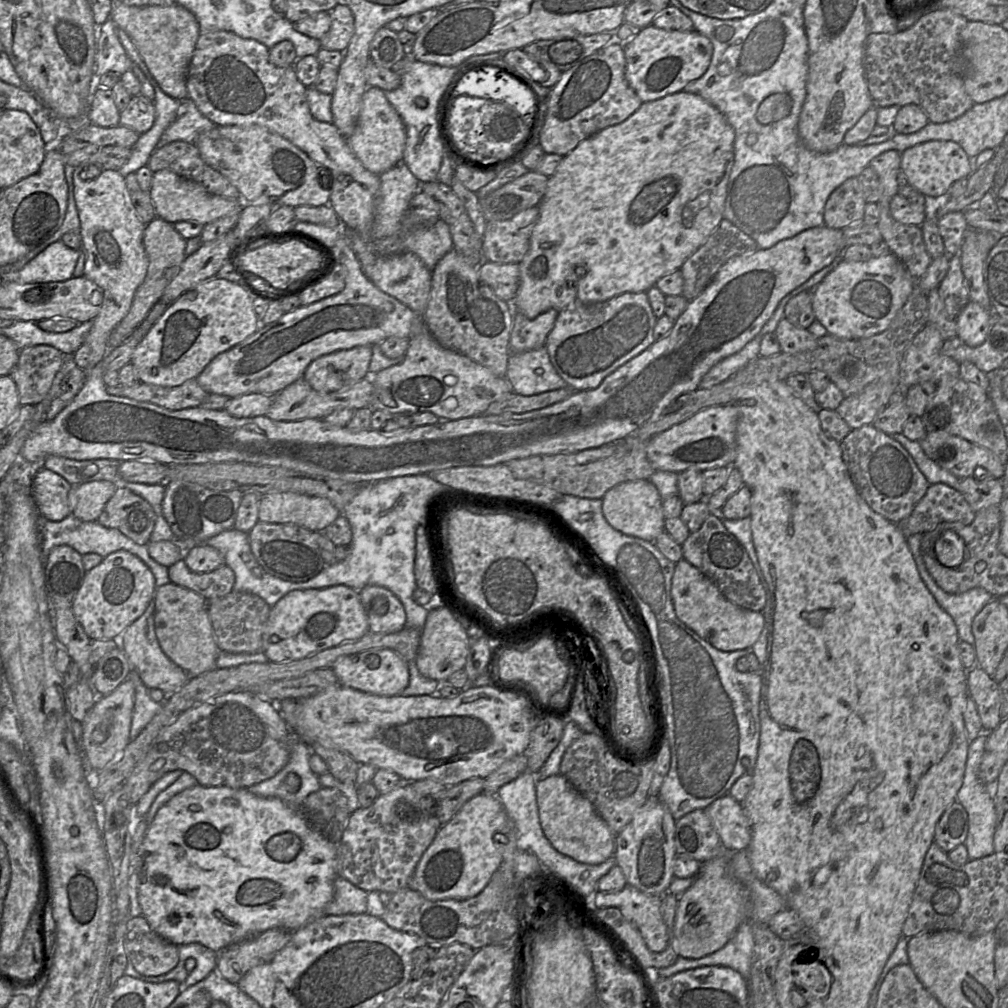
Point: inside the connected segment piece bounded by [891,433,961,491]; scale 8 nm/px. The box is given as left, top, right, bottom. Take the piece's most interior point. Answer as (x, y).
(932, 471)

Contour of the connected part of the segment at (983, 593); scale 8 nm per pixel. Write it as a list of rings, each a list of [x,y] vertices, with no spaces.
[[[914,534],[906,538],[920,577],[940,607],[953,618],[960,640],[974,646],[973,619],[994,597],[983,588],[972,588],[957,595],[942,590],[929,574],[923,561],[921,541],[924,536],[922,534]]]

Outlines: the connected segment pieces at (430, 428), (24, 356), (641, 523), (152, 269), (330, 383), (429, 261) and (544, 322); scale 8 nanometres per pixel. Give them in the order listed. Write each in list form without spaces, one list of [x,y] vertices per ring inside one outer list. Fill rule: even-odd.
[[[821,225],[780,241],[769,249],[758,249],[732,257],[701,294],[689,301],[683,313],[674,320],[674,326],[667,336],[654,341],[645,351],[617,368],[597,388],[573,391],[567,399],[545,408],[520,414],[480,415],[443,421],[393,433],[372,429],[353,432],[346,427],[331,425],[324,419],[277,421],[266,415],[237,418],[224,409],[209,410],[198,406],[170,410],[150,402],[110,395],[103,380],[105,372],[101,360],[86,371],[85,384],[77,396],[55,418],[44,421],[30,434],[20,457],[37,467],[44,467],[44,461],[50,455],[74,460],[115,459],[155,461],[162,464],[244,462],[256,466],[284,467],[313,477],[349,483],[374,483],[454,467],[494,466],[514,459],[599,448],[633,434],[651,418],[658,418],[679,396],[696,391],[702,378],[714,365],[739,352],[760,332],[786,295],[830,265],[836,257],[842,255],[846,247],[842,230]]]
[[[45,344],[20,350],[18,362],[9,375],[17,386],[21,406],[44,400],[64,358],[60,350]]]
[[[649,480],[627,481],[608,490],[602,500],[602,512],[607,522],[617,531],[647,541],[655,541],[664,531],[663,499]]]
[[[159,217],[154,218],[145,227],[143,244],[149,257],[147,275],[138,287],[128,314],[119,323],[129,336],[147,317],[151,309],[161,299],[166,287],[179,271],[180,265],[186,258],[185,248],[187,240],[175,229],[174,224]]]
[[[357,346],[312,361],[302,379],[320,393],[331,393],[367,378],[372,346]]]
[[[441,219],[431,226],[411,230],[405,235],[404,251],[416,254],[430,271],[452,249],[450,226]]]
[[[549,309],[533,319],[514,310],[509,340],[510,353],[522,353],[545,346],[548,334],[553,329],[559,311]]]

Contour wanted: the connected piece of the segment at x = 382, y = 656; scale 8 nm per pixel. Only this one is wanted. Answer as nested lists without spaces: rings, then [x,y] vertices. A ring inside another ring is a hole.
[[[388,648],[368,649],[343,656],[337,659],[331,668],[341,685],[379,696],[400,694],[409,683],[408,663]]]

